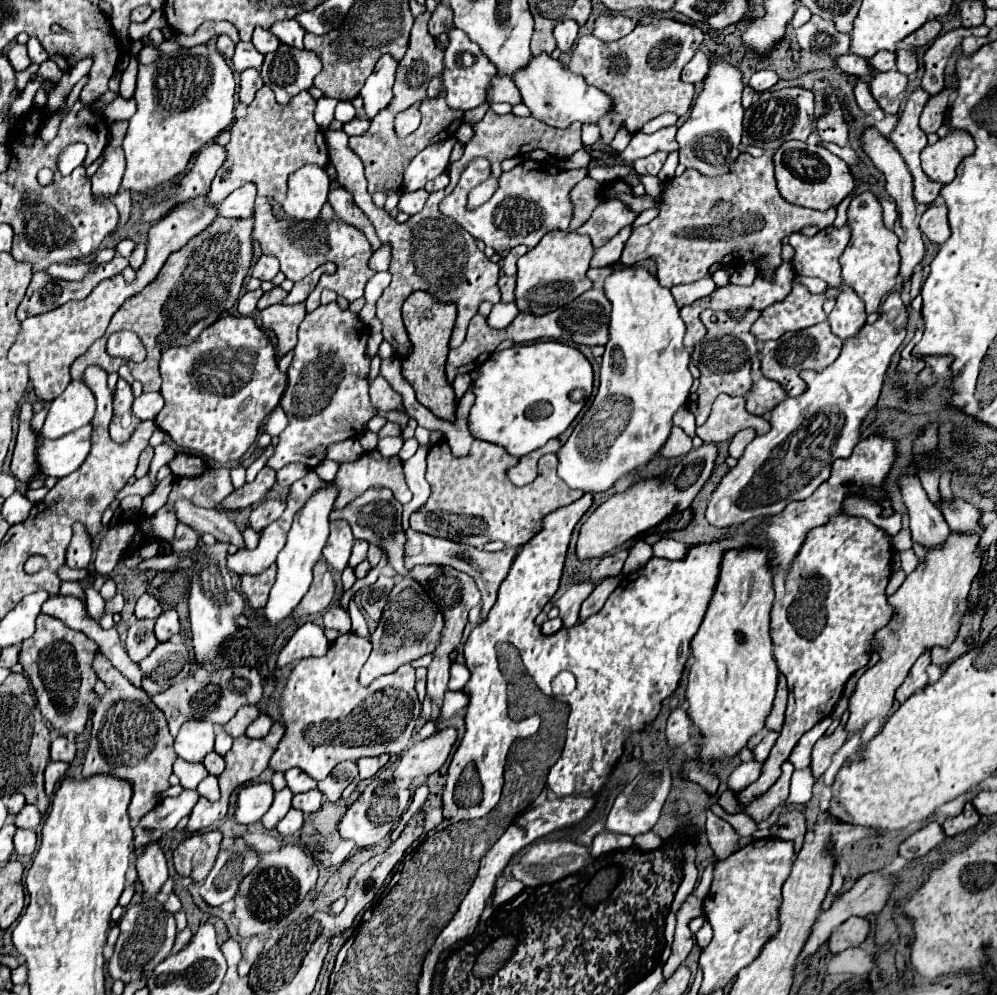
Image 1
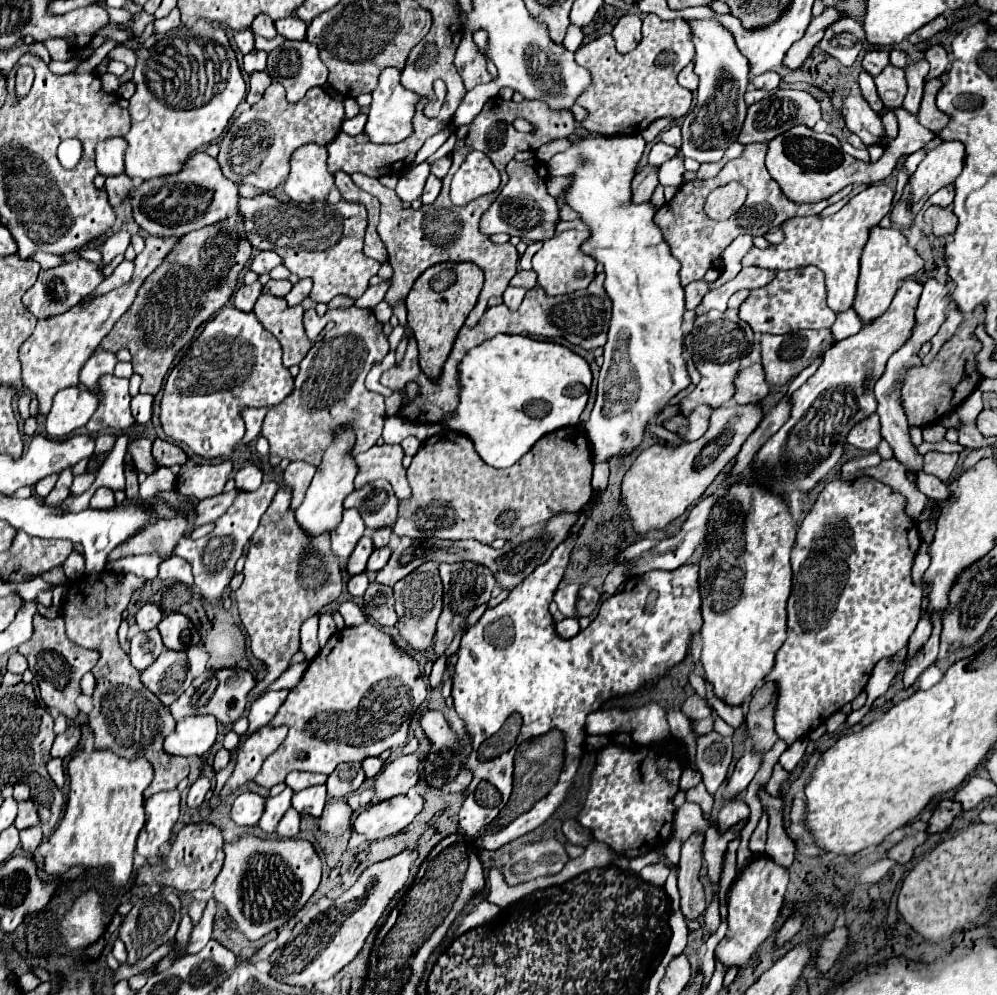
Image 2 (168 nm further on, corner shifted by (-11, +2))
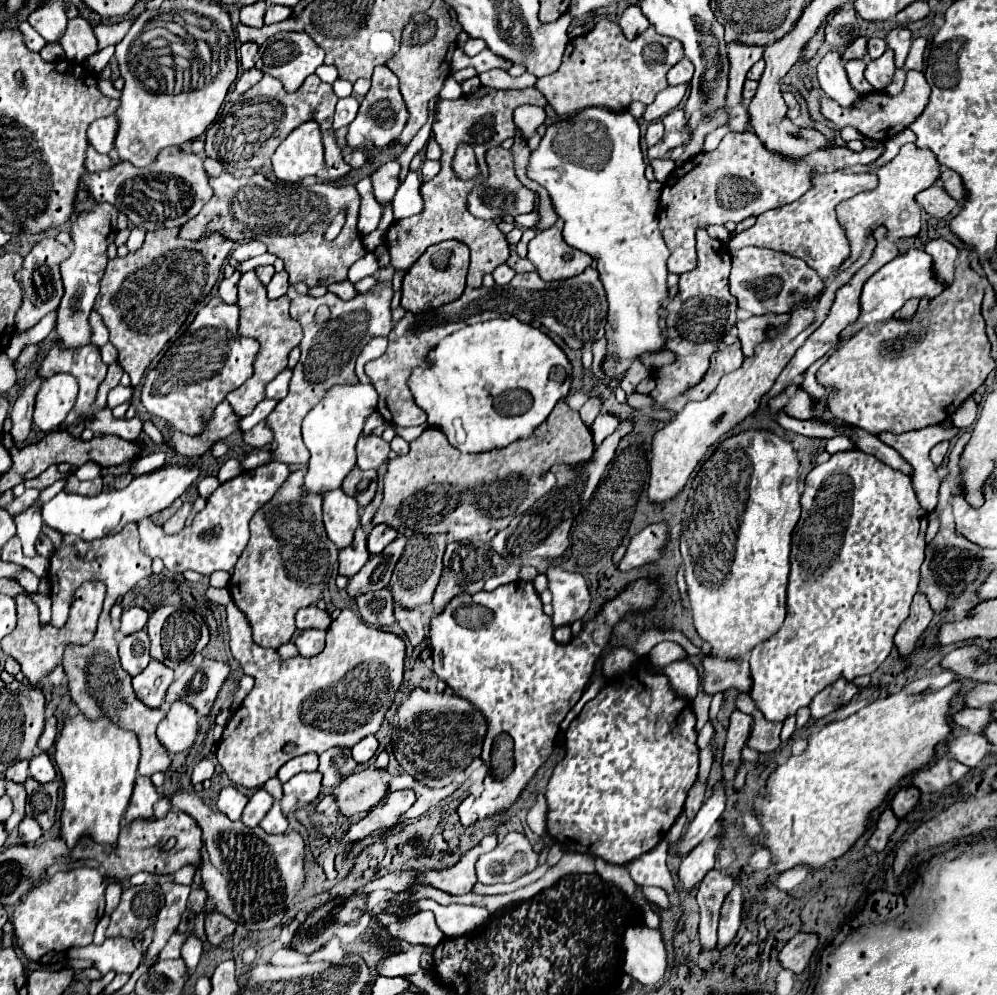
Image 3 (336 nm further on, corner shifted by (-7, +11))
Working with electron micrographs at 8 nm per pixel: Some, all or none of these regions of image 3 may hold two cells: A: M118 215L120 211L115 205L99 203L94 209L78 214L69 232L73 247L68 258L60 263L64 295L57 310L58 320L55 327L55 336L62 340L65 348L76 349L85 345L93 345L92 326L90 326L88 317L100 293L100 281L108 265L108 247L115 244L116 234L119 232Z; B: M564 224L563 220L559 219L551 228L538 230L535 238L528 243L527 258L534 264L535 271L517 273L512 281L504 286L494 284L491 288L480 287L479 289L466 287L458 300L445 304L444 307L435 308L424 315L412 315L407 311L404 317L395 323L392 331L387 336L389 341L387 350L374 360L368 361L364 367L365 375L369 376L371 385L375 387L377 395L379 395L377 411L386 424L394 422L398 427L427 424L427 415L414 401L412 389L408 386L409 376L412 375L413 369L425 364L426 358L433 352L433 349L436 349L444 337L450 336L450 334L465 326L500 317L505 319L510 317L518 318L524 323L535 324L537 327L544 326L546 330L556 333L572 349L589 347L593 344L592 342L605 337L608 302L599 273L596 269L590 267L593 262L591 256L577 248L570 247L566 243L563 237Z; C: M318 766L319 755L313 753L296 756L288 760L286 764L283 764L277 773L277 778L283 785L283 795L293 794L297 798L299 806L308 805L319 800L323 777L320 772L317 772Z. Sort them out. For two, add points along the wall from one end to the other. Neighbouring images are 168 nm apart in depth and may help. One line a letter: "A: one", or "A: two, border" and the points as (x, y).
A: one
B: two, border (589, 267), (586, 267), (577, 275), (555, 280), (545, 280), (535, 270)
C: two, border (316, 771), (296, 773), (283, 785)

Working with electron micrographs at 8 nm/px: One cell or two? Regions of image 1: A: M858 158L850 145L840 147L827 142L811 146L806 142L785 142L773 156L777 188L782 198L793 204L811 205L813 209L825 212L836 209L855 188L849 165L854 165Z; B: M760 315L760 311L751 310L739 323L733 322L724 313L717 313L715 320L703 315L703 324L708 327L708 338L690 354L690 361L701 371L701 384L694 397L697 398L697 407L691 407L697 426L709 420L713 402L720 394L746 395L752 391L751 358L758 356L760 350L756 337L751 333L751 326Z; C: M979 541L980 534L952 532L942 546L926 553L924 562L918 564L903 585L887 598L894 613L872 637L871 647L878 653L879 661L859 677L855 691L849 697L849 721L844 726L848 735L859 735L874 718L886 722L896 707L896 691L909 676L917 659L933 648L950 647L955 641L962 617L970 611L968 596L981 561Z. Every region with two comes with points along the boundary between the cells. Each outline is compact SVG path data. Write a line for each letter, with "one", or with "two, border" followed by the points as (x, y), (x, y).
A: two, border (824, 145), (836, 154), (848, 166)
B: one
C: one

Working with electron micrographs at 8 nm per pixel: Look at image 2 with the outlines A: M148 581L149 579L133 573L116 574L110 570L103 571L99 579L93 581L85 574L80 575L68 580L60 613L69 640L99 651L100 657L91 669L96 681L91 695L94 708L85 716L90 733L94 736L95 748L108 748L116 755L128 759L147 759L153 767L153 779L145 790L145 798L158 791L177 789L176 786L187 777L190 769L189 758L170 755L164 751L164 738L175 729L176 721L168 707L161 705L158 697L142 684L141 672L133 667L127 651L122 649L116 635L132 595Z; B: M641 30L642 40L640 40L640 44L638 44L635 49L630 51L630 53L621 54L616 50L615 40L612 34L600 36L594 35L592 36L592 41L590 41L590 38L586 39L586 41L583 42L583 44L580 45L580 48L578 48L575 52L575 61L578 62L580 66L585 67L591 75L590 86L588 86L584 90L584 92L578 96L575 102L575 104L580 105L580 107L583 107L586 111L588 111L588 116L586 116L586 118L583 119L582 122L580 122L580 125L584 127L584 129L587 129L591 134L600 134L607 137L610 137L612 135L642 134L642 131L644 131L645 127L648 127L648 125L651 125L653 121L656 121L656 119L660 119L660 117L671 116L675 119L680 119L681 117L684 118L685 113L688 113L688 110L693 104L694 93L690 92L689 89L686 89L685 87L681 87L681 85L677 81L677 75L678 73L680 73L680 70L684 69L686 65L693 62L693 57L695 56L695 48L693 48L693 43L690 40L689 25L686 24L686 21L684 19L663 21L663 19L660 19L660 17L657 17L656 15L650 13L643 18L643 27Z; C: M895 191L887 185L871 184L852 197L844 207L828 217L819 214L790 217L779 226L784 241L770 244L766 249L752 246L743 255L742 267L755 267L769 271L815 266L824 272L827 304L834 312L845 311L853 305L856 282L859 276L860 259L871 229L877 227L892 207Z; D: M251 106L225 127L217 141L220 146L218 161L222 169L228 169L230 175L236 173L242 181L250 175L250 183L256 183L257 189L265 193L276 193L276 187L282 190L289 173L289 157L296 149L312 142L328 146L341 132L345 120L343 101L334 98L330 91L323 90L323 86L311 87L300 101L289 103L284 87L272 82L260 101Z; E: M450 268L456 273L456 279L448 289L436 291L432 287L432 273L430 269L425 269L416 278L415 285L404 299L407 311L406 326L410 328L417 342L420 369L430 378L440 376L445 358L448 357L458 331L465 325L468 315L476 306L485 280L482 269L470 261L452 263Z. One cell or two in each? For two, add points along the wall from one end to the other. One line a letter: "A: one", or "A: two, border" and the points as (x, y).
A: one
B: one
C: one
D: one
E: one

